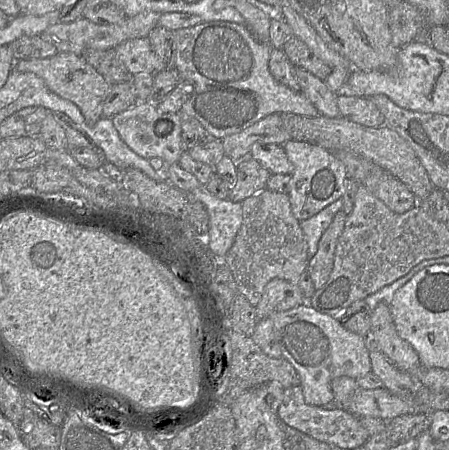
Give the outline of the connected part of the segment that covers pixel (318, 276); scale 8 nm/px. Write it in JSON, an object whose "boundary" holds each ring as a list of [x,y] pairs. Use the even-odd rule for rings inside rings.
{"boundary":[[[338,211],[331,224],[322,234],[316,254],[310,259],[307,271],[315,290],[320,289],[329,279],[333,269],[335,248],[343,232],[347,215]]]}

